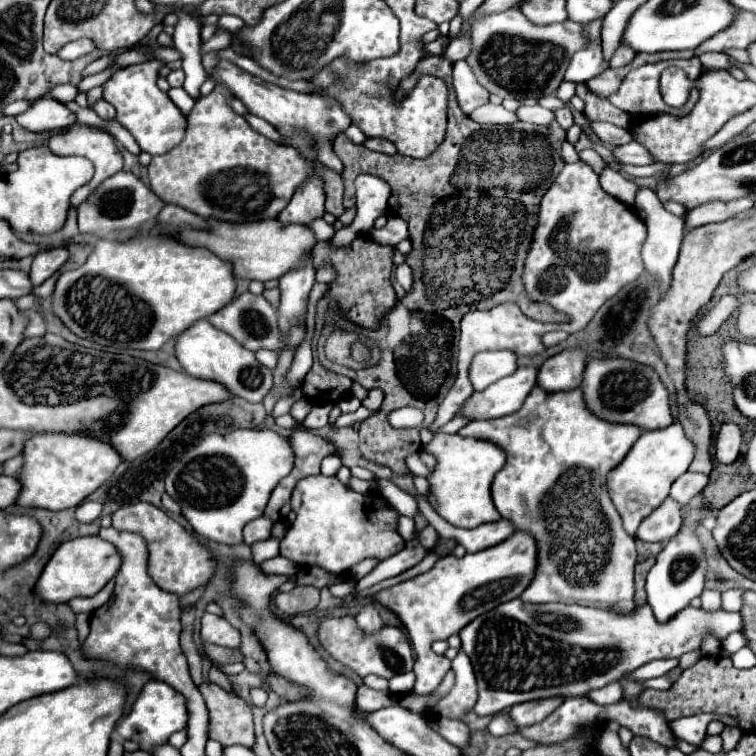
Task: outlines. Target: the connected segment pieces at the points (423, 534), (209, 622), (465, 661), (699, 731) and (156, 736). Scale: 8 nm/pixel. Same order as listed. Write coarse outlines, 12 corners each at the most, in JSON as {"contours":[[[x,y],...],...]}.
{"contours":[[[427,525],[419,534],[420,543],[431,550],[438,539],[436,530]],[[202,616],[204,642],[240,648],[240,632],[222,616]],[[462,650],[452,660],[454,688],[430,710],[460,720],[476,704],[476,678]],[[696,714],[670,722],[674,736],[700,748],[710,720],[726,726],[736,722],[728,716]],[[150,680],[118,724],[152,752],[188,722],[186,700]]]}

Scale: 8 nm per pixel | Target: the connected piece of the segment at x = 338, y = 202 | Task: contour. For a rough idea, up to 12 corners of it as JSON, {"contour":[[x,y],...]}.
{"contour":[[322,168],[326,180],[326,212],[340,216],[342,176]]}

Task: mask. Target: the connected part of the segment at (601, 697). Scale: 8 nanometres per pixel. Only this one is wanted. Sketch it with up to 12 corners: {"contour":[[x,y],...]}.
{"contour":[[618,682],[588,692],[596,704],[612,704],[622,696]]}

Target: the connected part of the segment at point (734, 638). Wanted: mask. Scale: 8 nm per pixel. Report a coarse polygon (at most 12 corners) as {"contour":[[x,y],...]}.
{"contour":[[742,632],[722,642],[722,652],[734,654],[746,646]]}

